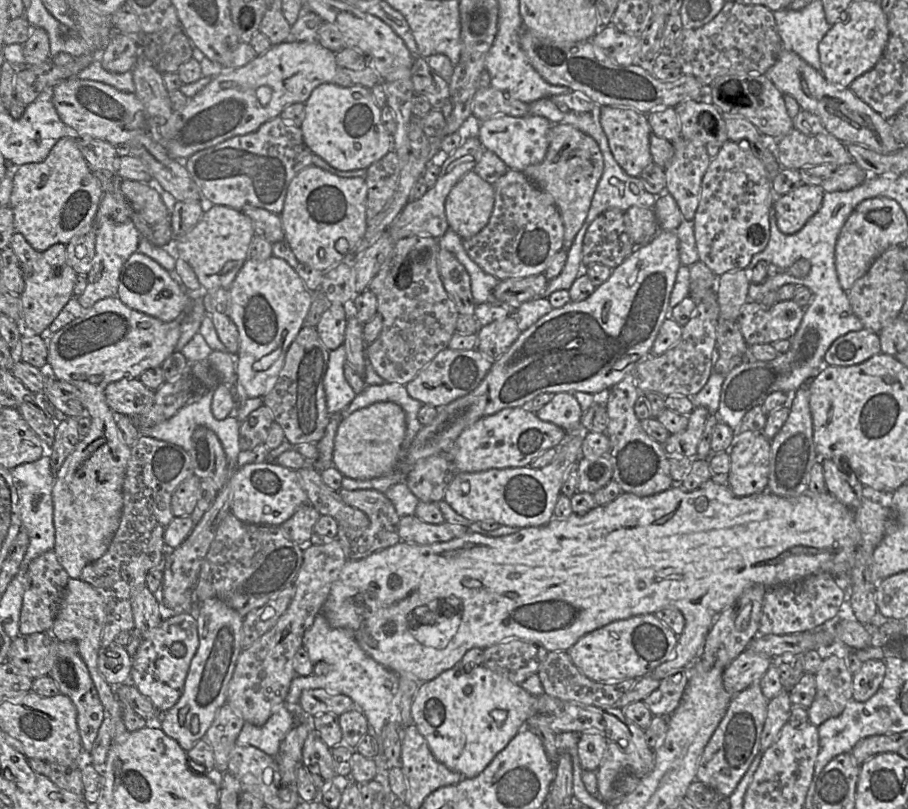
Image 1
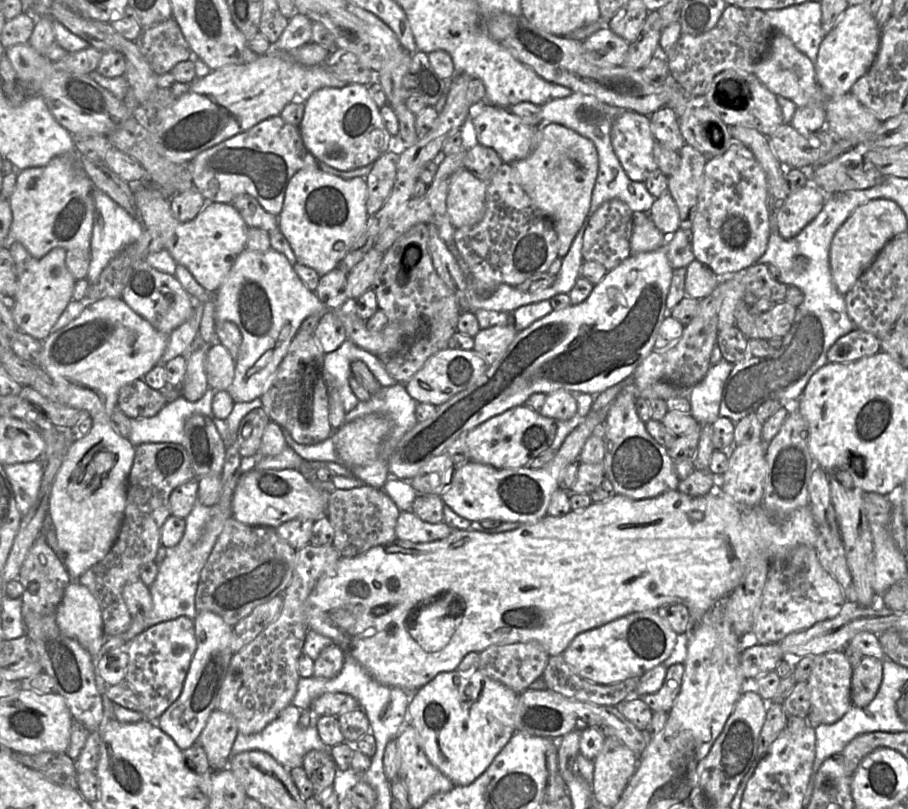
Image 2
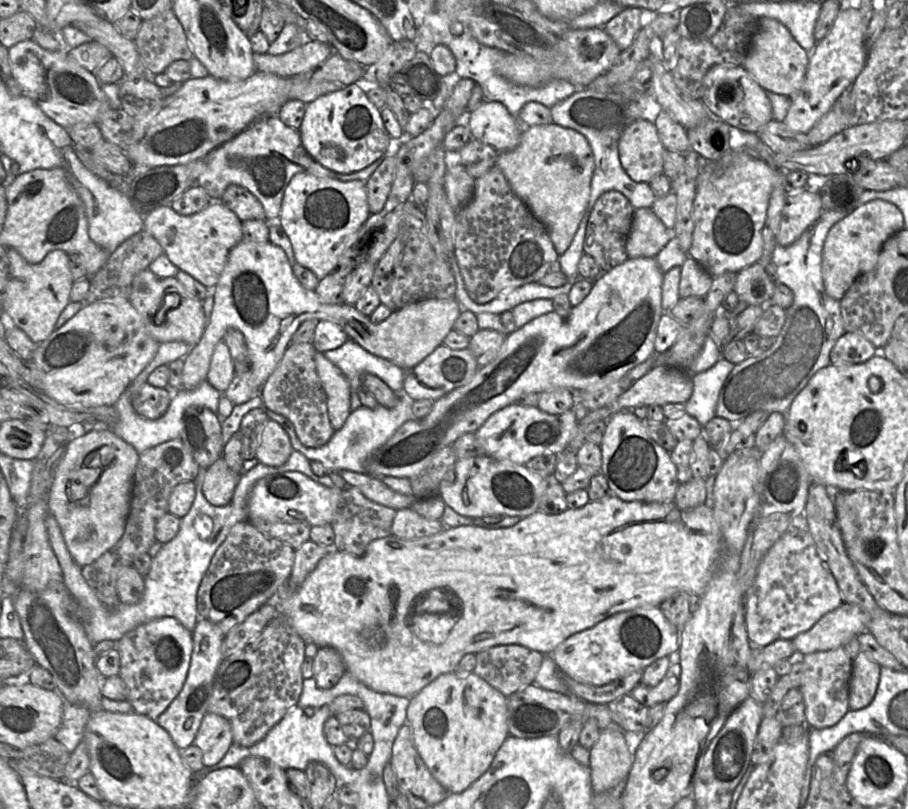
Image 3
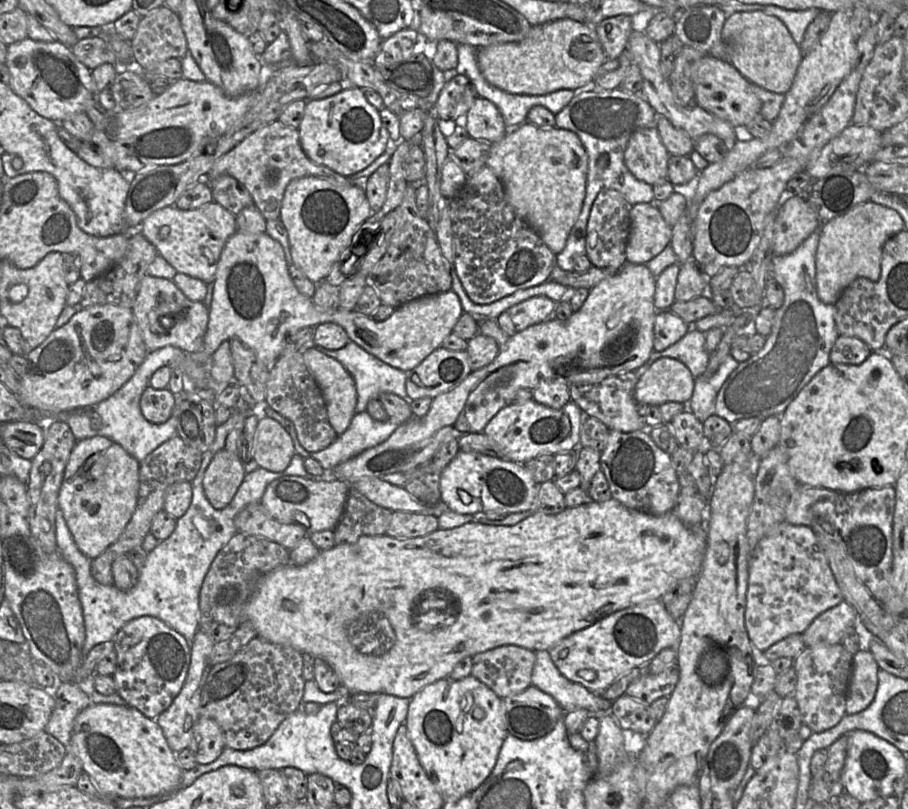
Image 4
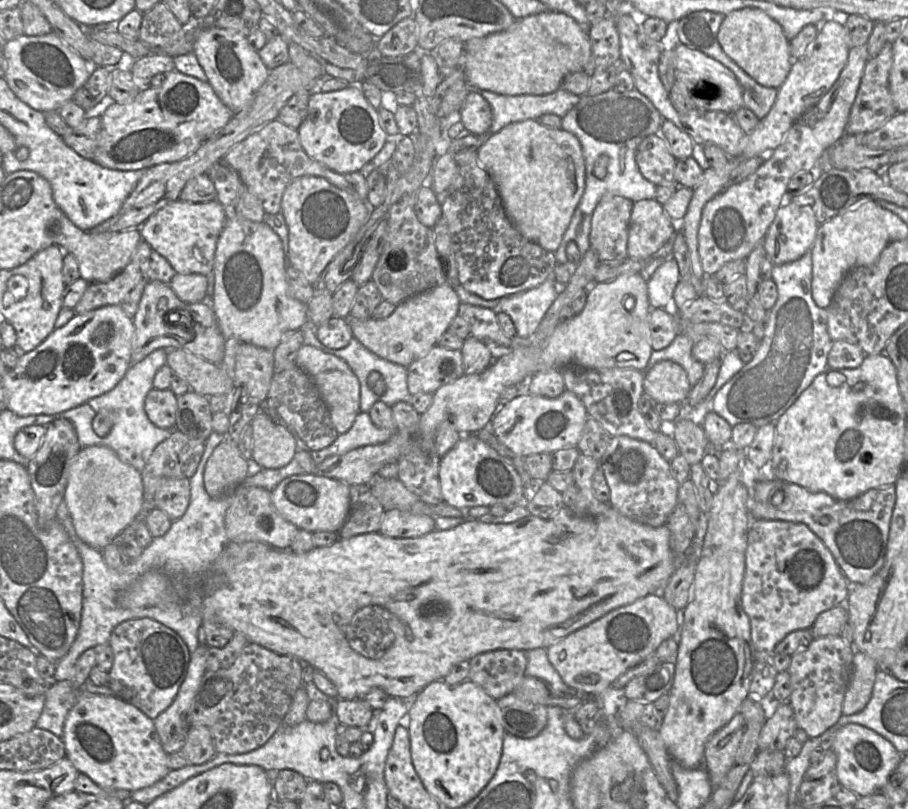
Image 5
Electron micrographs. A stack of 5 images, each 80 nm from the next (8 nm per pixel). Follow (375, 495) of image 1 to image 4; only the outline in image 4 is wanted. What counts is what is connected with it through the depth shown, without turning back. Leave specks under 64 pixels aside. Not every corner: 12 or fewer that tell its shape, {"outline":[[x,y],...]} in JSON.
{"outline":[[349,487],[335,545],[382,536],[392,511]]}

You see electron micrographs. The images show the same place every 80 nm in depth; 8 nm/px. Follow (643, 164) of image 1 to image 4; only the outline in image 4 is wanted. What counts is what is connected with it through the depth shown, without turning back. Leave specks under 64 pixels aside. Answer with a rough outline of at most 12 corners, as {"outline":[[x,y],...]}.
{"outline":[[655,125],[630,137],[624,163],[640,181],[667,179],[670,154]]}

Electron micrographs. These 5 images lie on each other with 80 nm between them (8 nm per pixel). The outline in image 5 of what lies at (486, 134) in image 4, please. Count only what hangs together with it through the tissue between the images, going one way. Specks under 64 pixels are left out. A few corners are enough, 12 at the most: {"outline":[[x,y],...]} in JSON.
{"outline":[[469,91],[460,116],[472,135],[491,128],[491,106]]}

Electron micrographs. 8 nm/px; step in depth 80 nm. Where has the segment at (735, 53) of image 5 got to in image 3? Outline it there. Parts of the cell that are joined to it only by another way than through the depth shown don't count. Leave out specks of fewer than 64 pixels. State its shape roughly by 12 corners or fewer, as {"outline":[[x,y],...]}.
{"outline":[[761,17],[742,66],[765,91],[801,88],[809,52]]}

